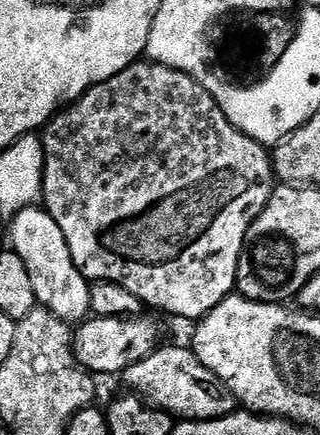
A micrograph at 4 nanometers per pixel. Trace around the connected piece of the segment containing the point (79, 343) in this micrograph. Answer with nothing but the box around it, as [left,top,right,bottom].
[73,313,162,376]

